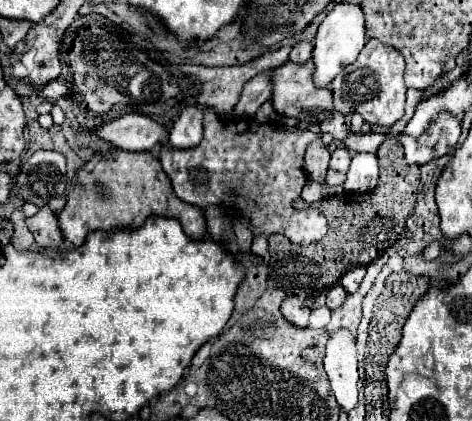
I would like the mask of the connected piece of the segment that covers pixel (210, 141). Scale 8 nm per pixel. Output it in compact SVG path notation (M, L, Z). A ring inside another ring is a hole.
M204 110L202 142L190 150L162 146L160 162L180 200L204 210L210 204L228 208L230 196L232 208L248 218L254 236L282 232L296 244L312 244L326 236L328 222L294 224L296 210L292 208L292 202L300 198L308 180L302 166L304 150L316 138L320 136L310 130L276 128L270 124L258 124L256 120L222 122L212 110Z

